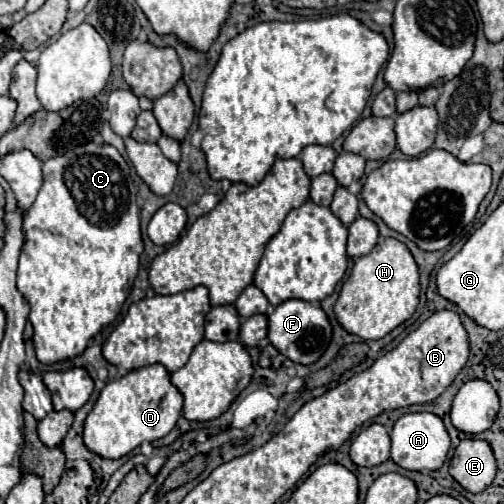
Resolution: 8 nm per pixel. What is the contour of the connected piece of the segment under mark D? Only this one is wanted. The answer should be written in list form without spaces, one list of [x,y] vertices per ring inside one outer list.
[[[159,363],[139,367],[105,385],[95,407],[85,419],[83,441],[93,453],[105,459],[119,459],[131,453],[143,441],[155,441],[165,437],[175,427],[181,409],[183,395],[171,383],[169,371]]]

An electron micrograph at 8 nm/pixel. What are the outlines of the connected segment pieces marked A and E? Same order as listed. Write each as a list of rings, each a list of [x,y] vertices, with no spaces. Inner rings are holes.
[[[421,411],[421,413],[405,413],[397,419],[391,431],[391,459],[401,465],[403,469],[411,471],[435,471],[441,469],[441,465],[447,459],[449,447],[451,447],[451,437],[443,425],[443,419]]]
[[[463,439],[451,457],[449,473],[471,493],[481,493],[497,473],[493,449],[483,439]]]

